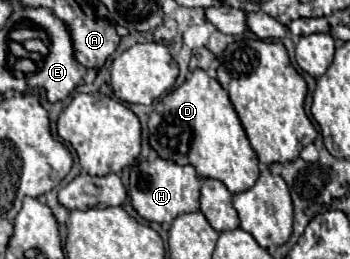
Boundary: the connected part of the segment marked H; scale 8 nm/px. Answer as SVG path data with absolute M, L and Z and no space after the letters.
M156 159L152 163L136 163L130 171L128 195L136 213L150 223L172 223L178 215L196 213L200 209L200 177L194 167L176 165L172 161Z

